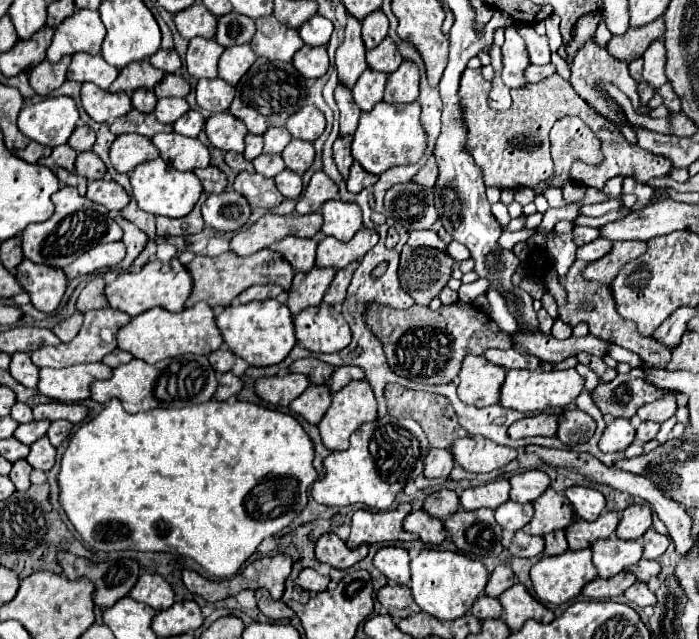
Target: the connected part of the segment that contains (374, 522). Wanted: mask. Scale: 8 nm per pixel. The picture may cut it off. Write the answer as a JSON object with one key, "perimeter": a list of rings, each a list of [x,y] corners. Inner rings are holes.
{"perimeter":[[[402,503],[392,511],[370,511],[358,509],[352,517],[352,533],[346,541],[350,549],[362,543],[380,543],[380,541],[412,541],[414,533],[406,533],[402,527],[404,517],[410,513],[410,505]]]}

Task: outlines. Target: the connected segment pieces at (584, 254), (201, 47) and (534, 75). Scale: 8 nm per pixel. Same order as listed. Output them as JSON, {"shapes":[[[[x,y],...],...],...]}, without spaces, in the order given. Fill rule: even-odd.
{"shapes":[[[[594,239],[592,243],[586,243],[586,245],[578,247],[576,257],[590,263],[590,261],[600,259],[602,255],[606,255],[606,251],[608,251],[610,247],[612,247],[612,241],[608,241],[608,239]]],[[[204,37],[192,39],[188,53],[186,53],[188,73],[194,79],[202,79],[202,77],[214,79],[216,77],[216,65],[218,65],[222,51],[224,49],[214,39],[204,39]]],[[[530,63],[530,67],[526,67],[526,69],[524,69],[524,73],[526,73],[524,77],[526,77],[528,81],[532,81],[532,83],[534,83],[534,81],[544,79],[546,75],[552,75],[554,71],[556,71],[556,67],[554,67],[552,63],[550,63],[550,65],[544,65],[544,67],[542,67],[542,65],[534,65],[534,63]]]]}

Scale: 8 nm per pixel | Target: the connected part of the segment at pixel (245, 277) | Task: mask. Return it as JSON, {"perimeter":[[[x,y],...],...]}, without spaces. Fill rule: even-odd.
{"perimeter":[[[262,249],[254,255],[248,255],[248,257],[240,257],[232,251],[228,253],[222,253],[218,257],[208,257],[208,255],[196,255],[192,259],[192,263],[186,265],[192,273],[192,279],[194,279],[194,291],[190,295],[190,299],[186,301],[186,307],[190,305],[196,305],[198,301],[204,301],[208,303],[210,307],[216,307],[216,305],[230,305],[244,289],[252,287],[252,285],[280,285],[284,291],[290,291],[292,287],[292,277],[294,277],[294,269],[292,265],[280,257],[274,249]]]}

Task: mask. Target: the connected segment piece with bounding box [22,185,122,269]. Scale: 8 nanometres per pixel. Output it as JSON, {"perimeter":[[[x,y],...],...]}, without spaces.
{"perimeter":[[[60,187],[60,191],[52,195],[52,201],[56,203],[54,215],[44,223],[28,225],[24,231],[22,249],[26,259],[62,269],[70,265],[74,259],[78,259],[82,253],[86,253],[90,247],[122,239],[122,229],[112,217],[112,213],[106,207],[82,197],[76,187]]]}

